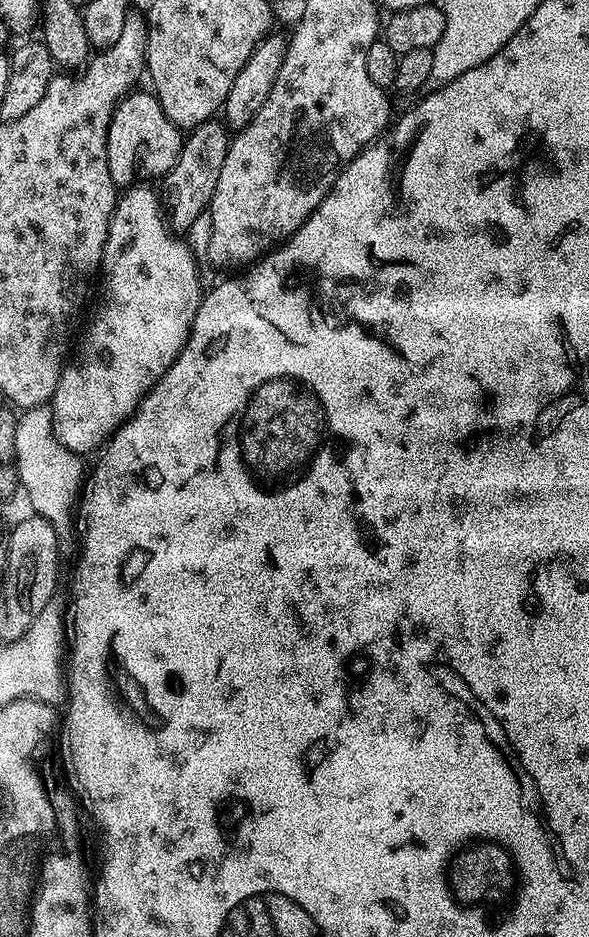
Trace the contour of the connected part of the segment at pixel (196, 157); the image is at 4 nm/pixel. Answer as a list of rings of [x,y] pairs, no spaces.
[[[213,118],[202,122],[197,128],[191,129],[184,136],[184,145],[180,147],[178,162],[174,162],[174,166],[162,178],[162,184],[164,184],[162,204],[166,209],[167,215],[170,217],[171,223],[177,229],[180,227],[180,230],[186,230],[190,226],[194,226],[198,214],[209,211],[212,199],[214,198],[214,190],[218,186],[218,174],[222,174],[222,162],[226,162],[226,154],[228,153],[228,145],[230,143],[230,129],[227,123],[220,121],[219,124],[218,121],[220,120]]]

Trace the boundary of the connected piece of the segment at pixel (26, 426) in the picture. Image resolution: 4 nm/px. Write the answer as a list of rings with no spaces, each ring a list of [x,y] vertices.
[[[51,407],[26,408],[19,413],[14,434],[16,451],[16,473],[20,475],[22,492],[28,495],[32,503],[31,511],[46,518],[54,526],[57,536],[67,538],[74,524],[74,507],[86,479],[86,464],[77,453],[70,451],[56,439],[52,425]]]

